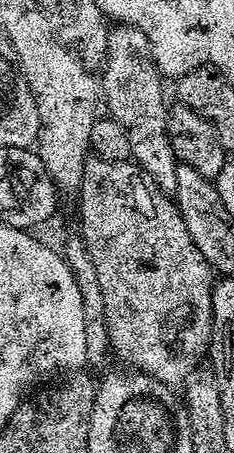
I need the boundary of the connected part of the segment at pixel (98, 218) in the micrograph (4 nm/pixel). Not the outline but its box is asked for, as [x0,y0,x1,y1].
[77,156,217,388]

